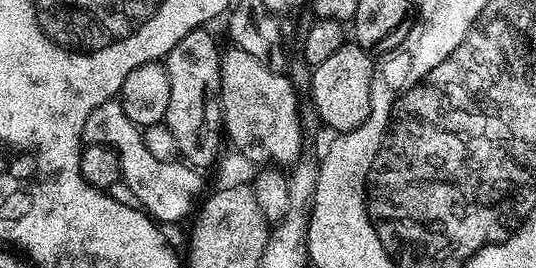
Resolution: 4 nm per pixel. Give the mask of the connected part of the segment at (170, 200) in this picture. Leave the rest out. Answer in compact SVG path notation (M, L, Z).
M109 98L104 104L92 108L88 120L84 120L82 141L88 146L92 144L108 146L118 153L124 186L130 189L131 196L135 198L133 201L151 218L165 224L178 222L181 218L189 219L195 213L203 197L202 178L198 175L201 173L182 160L176 162L156 160L156 156L152 156L152 152L144 148L140 127L132 124L128 116L124 116L124 108L118 98Z

